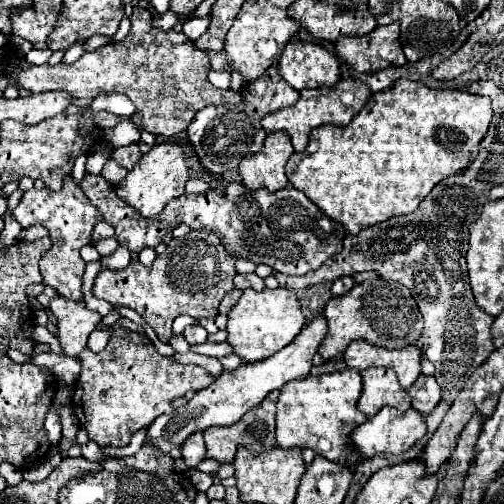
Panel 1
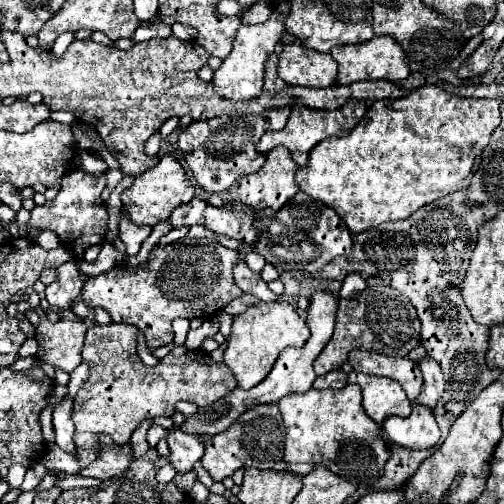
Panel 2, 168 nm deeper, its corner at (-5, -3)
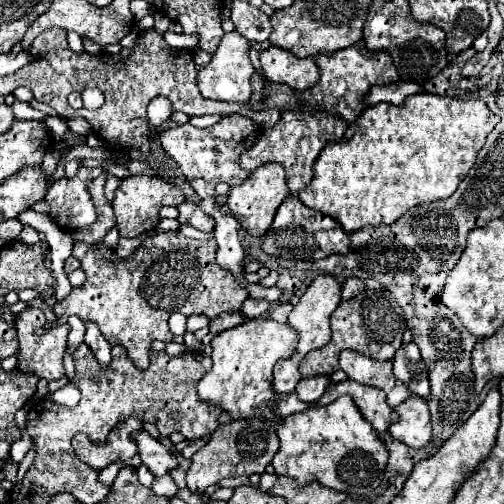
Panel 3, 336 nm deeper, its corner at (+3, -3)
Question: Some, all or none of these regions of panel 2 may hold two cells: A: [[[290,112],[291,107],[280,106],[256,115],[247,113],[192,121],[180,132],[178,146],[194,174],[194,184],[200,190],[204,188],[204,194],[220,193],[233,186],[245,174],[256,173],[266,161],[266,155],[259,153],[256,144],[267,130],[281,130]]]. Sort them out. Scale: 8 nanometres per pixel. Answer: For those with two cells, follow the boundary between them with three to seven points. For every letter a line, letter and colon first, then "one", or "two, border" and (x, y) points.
A: one

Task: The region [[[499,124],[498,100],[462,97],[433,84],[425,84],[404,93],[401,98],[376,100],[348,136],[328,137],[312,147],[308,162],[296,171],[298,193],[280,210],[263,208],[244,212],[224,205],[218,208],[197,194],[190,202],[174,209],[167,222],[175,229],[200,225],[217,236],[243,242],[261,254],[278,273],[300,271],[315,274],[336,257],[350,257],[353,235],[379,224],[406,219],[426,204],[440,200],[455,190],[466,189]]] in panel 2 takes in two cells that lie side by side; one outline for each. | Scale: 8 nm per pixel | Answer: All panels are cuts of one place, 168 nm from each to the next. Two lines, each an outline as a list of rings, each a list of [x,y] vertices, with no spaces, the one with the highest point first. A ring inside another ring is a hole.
[[[425,84],[419,86],[410,93],[404,93],[401,98],[383,98],[383,100],[376,100],[373,104],[367,108],[362,120],[358,122],[356,128],[352,129],[352,132],[346,137],[332,136],[326,138],[324,141],[318,142],[316,146],[312,147],[309,152],[308,162],[304,166],[299,166],[295,180],[298,184],[299,191],[305,192],[313,198],[322,202],[322,204],[332,208],[342,220],[348,225],[348,230],[351,235],[359,234],[363,230],[368,230],[379,226],[386,222],[394,222],[398,220],[406,219],[419,208],[423,208],[426,204],[431,204],[440,198],[444,198],[447,194],[460,190],[469,186],[471,175],[474,172],[474,168],[478,166],[478,162],[481,162],[482,153],[490,143],[490,138],[494,129],[500,124],[500,105],[498,100],[492,100],[490,98],[470,98],[462,97],[456,94],[451,94],[444,91],[442,88],[433,86],[433,84]]]
[[[298,191],[294,195],[292,201],[287,205],[281,206],[280,210],[273,211],[272,208],[263,209],[249,209],[247,212],[244,210],[236,210],[231,207],[227,208],[222,205],[221,208],[213,206],[206,201],[206,198],[201,195],[195,195],[190,202],[178,206],[173,210],[168,221],[172,228],[181,228],[181,226],[194,226],[200,225],[207,230],[212,231],[217,236],[228,237],[228,239],[243,242],[248,246],[254,248],[255,252],[261,254],[266,263],[272,264],[278,273],[287,271],[300,271],[308,274],[315,274],[316,271],[322,267],[326,267],[328,262],[334,260],[336,257],[350,257],[353,248],[353,237],[349,233],[348,225],[328,206],[322,202],[313,200],[308,194]]]

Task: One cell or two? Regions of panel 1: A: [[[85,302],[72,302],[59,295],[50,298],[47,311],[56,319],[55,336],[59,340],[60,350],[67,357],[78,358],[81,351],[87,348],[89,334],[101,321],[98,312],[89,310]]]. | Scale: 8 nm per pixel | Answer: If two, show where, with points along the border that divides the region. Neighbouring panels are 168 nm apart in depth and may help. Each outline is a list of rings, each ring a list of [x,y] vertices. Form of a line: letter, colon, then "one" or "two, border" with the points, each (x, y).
A: one

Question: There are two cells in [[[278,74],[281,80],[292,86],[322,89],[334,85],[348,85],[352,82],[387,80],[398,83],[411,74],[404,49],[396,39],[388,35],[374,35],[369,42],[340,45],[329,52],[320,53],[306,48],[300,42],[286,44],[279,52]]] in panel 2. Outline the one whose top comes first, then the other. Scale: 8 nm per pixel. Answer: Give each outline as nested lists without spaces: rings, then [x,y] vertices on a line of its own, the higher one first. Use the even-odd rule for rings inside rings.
[[[374,35],[369,42],[361,44],[340,45],[330,50],[330,55],[336,60],[338,66],[337,85],[348,85],[352,82],[387,80],[398,83],[408,78],[411,74],[409,63],[404,49],[396,39],[388,35]]]
[[[295,42],[282,46],[278,55],[278,74],[288,85],[322,89],[336,83],[338,66],[329,52],[313,51]]]

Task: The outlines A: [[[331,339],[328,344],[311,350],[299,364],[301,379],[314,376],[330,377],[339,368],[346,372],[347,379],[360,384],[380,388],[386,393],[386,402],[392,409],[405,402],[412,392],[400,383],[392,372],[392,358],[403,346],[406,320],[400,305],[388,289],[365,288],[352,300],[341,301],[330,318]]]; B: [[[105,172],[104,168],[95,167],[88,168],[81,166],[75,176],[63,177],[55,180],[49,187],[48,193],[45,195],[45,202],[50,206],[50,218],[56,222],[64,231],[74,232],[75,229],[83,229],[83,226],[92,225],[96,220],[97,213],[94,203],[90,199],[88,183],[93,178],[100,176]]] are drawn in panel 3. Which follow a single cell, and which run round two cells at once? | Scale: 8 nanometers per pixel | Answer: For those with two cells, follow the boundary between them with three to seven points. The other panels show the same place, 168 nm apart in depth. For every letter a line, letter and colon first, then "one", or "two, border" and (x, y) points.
A: two, border (390, 361), (374, 359), (352, 349), (344, 349), (338, 355), (340, 367)
B: one

